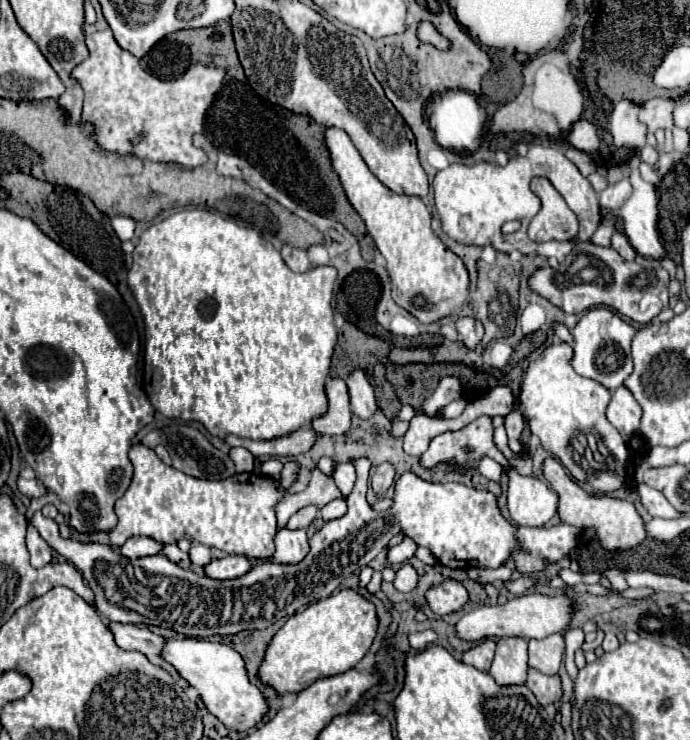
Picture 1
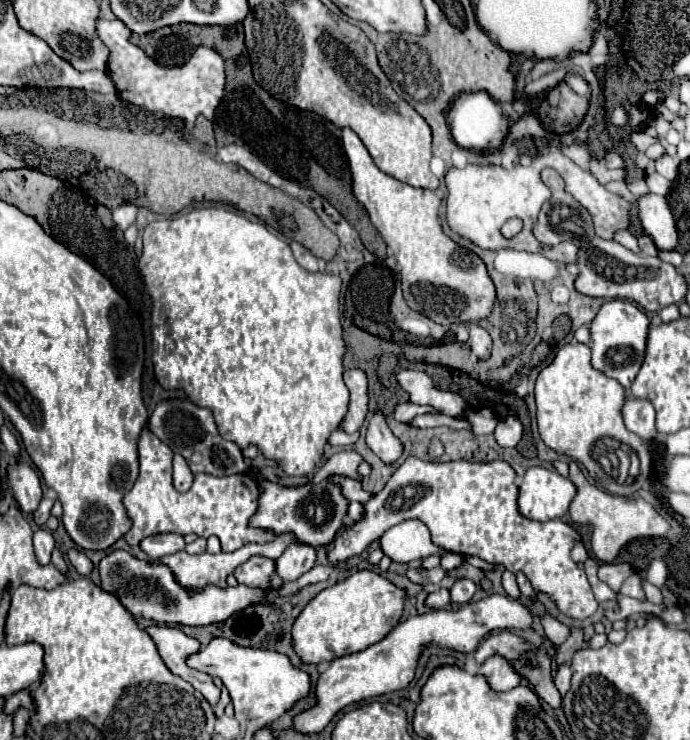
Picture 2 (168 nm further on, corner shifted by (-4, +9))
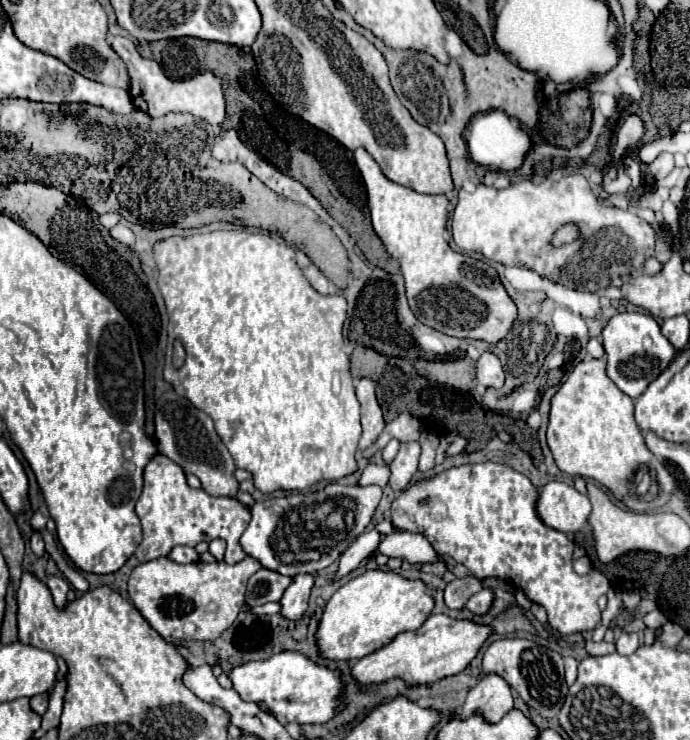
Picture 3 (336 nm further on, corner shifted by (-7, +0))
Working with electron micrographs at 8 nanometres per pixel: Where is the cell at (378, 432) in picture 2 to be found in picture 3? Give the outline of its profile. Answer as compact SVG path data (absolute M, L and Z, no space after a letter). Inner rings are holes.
M418 442L400 444L396 458L388 464L388 468L390 468L388 484L392 486L392 490L402 492L404 488L408 488L410 478L418 470L418 458L420 458L420 444Z

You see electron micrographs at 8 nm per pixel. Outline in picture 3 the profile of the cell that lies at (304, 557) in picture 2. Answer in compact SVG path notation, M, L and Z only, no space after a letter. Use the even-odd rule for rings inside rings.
M298 574L292 578L292 584L286 588L280 604L282 604L282 616L290 620L298 620L306 606L308 606L308 596L314 586L314 576L312 574Z

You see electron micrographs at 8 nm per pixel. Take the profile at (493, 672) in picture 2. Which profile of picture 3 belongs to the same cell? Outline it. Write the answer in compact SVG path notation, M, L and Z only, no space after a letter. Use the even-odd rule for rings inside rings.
M486 674L466 696L462 718L468 718L474 710L480 710L490 722L498 722L508 710L514 708L512 688L498 674Z

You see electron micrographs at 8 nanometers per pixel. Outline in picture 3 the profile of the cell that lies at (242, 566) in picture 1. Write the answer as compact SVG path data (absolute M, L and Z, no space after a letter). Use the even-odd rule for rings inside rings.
M260 568L250 580L246 588L246 604L262 606L266 602L278 602L292 578L276 574L274 570Z

